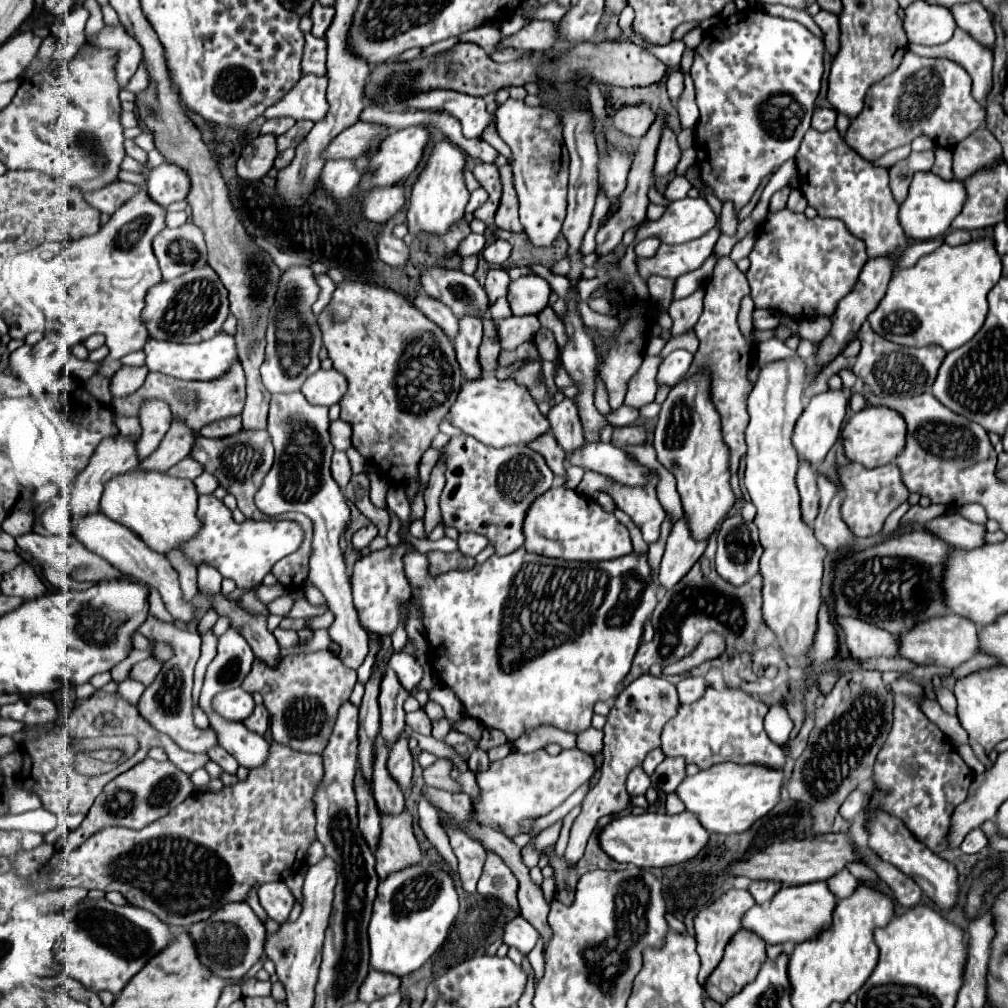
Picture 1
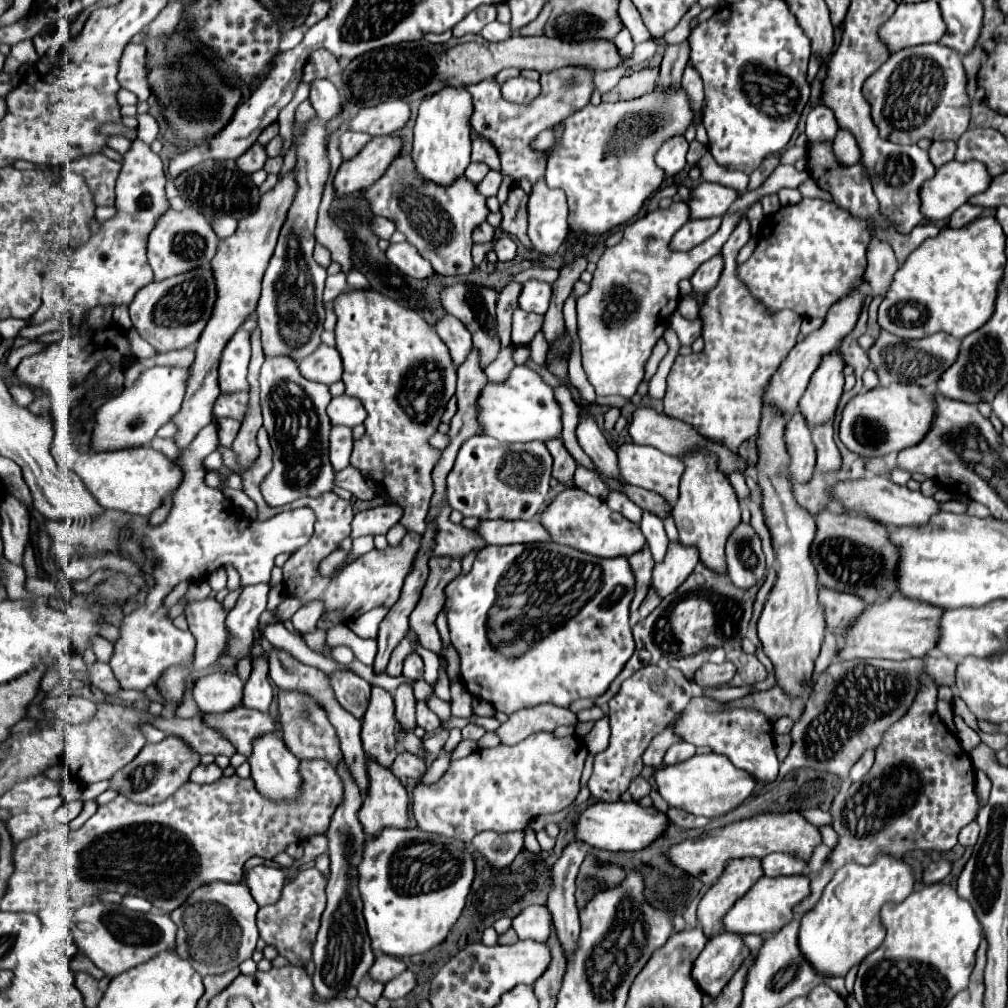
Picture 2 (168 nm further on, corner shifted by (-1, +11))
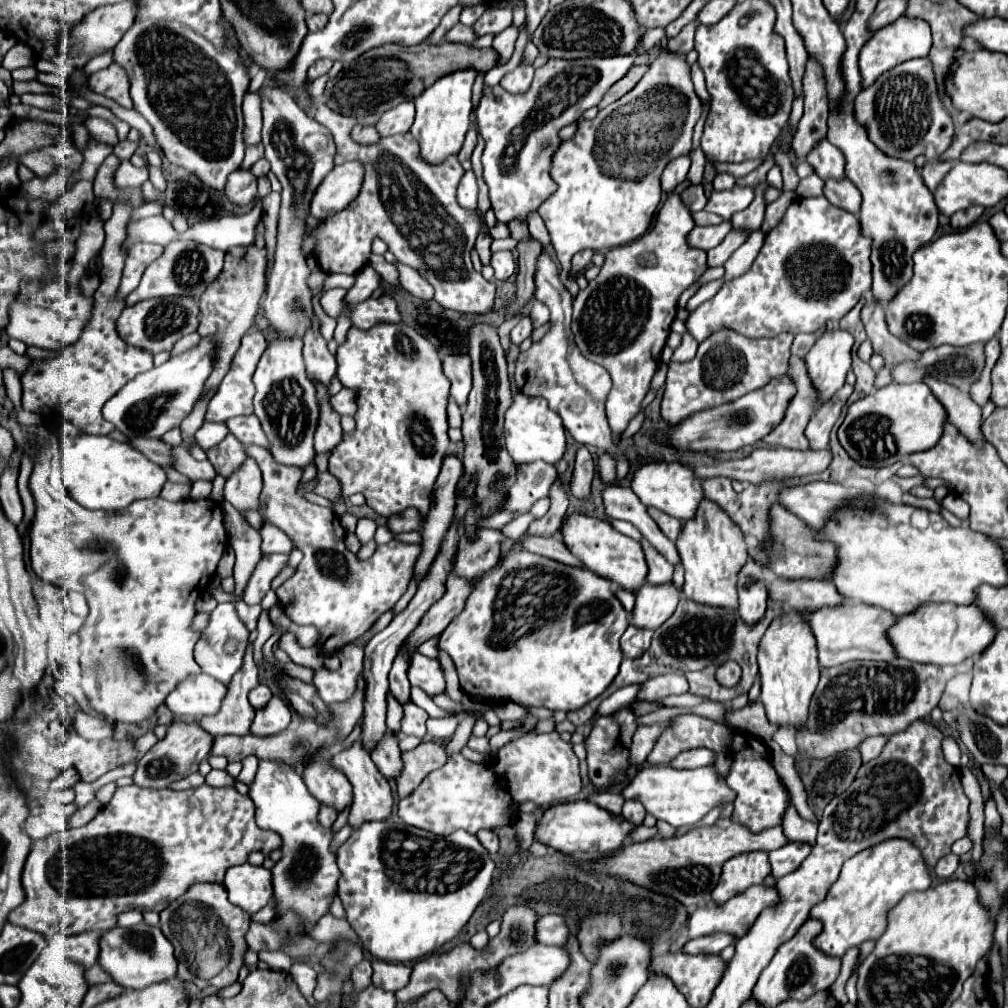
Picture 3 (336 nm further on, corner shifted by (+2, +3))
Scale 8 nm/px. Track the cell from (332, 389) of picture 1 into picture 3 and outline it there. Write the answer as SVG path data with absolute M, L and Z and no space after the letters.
M316 317L312 319L312 327L304 335L302 355L304 355L304 365L306 365L308 377L312 381L318 381L324 387L328 387L332 377L336 375L336 359L328 351L328 345L318 331L318 319Z

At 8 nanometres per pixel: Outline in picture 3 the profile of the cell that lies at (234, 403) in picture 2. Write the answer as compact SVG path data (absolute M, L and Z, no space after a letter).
M248 415L248 417L232 417L226 421L226 427L230 429L232 435L238 437L238 441L242 441L242 445L262 445L268 447L268 439L260 427L258 417Z

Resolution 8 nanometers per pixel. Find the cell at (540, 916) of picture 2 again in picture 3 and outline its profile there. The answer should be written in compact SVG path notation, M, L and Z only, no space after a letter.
M544 915L536 921L536 941L542 945L564 945L568 927L560 915Z

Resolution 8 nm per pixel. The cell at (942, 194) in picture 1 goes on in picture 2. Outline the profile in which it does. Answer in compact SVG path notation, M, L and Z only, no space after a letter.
M949 161L945 163L941 169L937 169L935 177L929 179L923 189L921 189L921 209L923 215L931 221L941 221L951 217L951 213L955 209L959 209L963 203L967 203L973 195L983 193L983 189L987 189L991 183L991 175L987 173L987 167L979 161L967 161L967 163L959 163L959 161Z

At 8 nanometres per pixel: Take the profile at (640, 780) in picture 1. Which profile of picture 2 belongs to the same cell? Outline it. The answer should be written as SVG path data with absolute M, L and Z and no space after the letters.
M635 777L635 781L631 781L631 785L629 785L629 793L631 793L633 801L647 797L649 791L651 791L651 785L643 777Z

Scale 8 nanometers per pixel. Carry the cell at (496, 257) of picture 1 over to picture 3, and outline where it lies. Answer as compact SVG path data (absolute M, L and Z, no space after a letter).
M498 251L492 255L492 267L496 271L496 279L508 279L514 273L514 257L510 251Z

